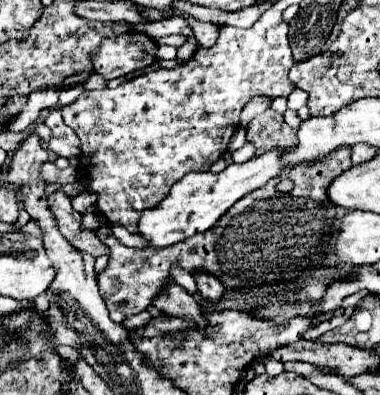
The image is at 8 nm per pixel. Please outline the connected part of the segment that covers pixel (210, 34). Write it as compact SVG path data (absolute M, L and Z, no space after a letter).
M185 17L185 19L191 23L199 47L209 47L209 45L213 45L213 41L215 41L217 35L219 35L219 27L217 27L217 25L213 25L213 23L201 23L201 21L195 21L195 19L191 19L191 17Z

